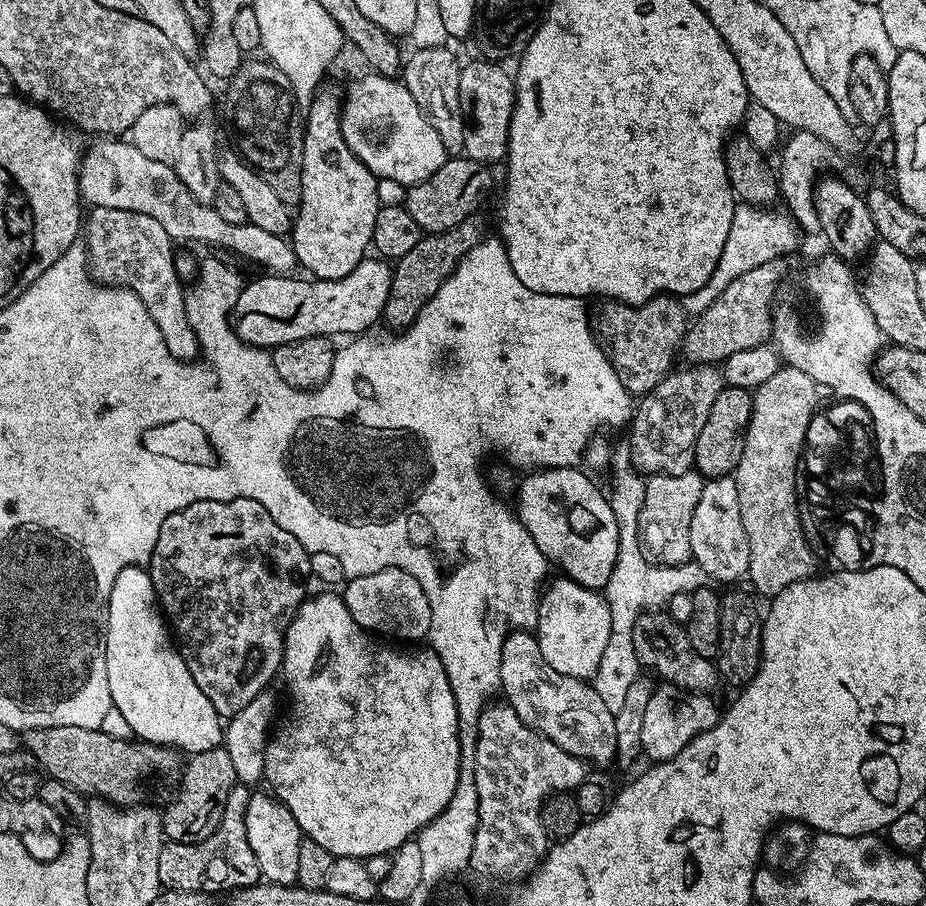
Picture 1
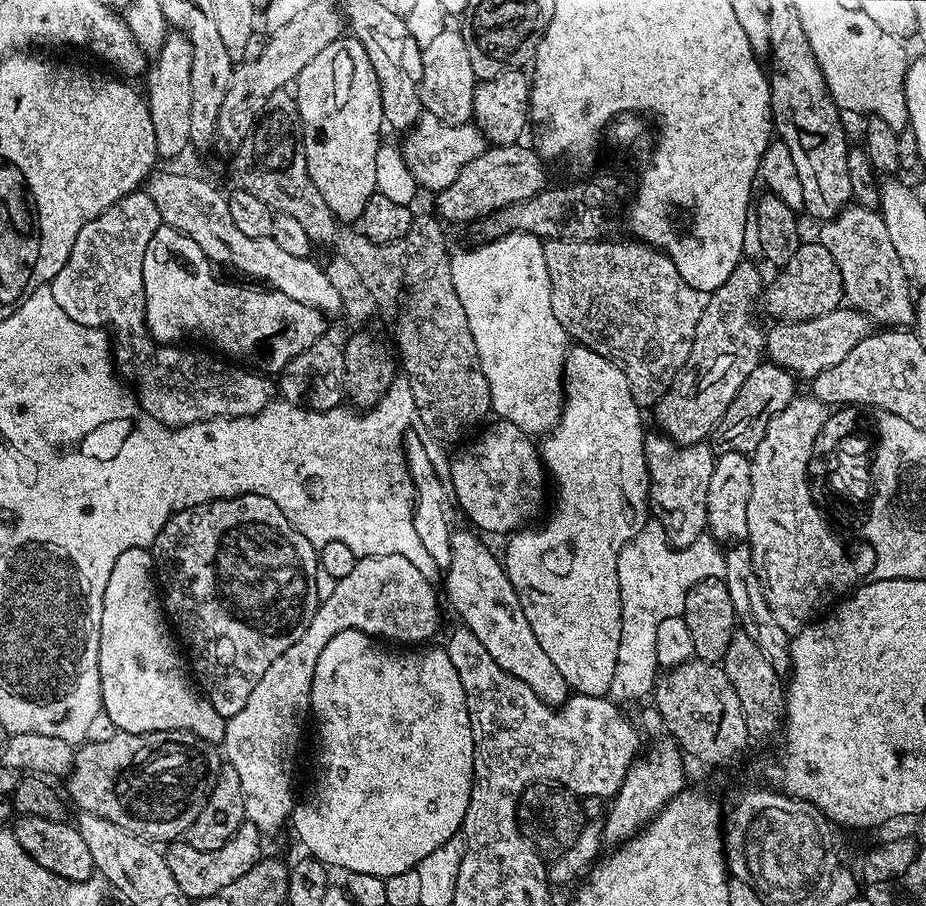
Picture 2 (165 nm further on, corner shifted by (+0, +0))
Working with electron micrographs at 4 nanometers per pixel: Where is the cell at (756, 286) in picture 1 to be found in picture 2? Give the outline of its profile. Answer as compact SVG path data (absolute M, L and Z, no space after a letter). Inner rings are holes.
M818 242L801 243L800 248L790 258L787 266L776 276L772 285L762 292L762 308L765 308L776 322L791 322L794 320L813 320L822 314L830 314L841 307L844 300L842 274L830 258L830 250Z

